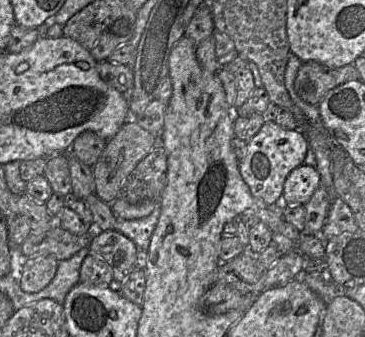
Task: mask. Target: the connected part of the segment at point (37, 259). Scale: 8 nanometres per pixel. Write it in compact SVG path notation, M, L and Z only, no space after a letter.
M52 254L29 256L22 267L20 288L26 293L37 293L53 280L58 260Z

